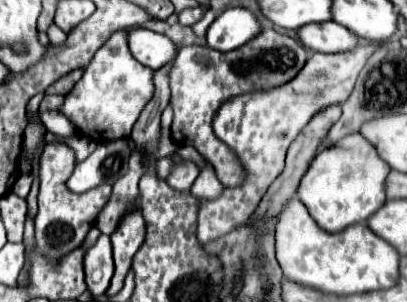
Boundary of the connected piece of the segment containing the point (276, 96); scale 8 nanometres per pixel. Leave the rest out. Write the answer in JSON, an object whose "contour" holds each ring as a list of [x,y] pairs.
{"contour":[[[367,44],[367,46],[357,46],[353,52],[345,52],[345,54],[315,52],[307,60],[305,68],[291,82],[265,92],[249,92],[239,98],[231,98],[219,108],[217,118],[213,120],[213,130],[217,138],[221,138],[237,152],[249,176],[241,186],[225,188],[221,198],[201,200],[197,236],[203,244],[241,226],[255,212],[271,182],[283,172],[285,152],[289,144],[303,130],[303,126],[309,122],[313,114],[317,114],[329,104],[345,102],[349,98],[355,80],[361,68],[365,66],[367,58],[373,54],[373,50],[375,46]]]}

